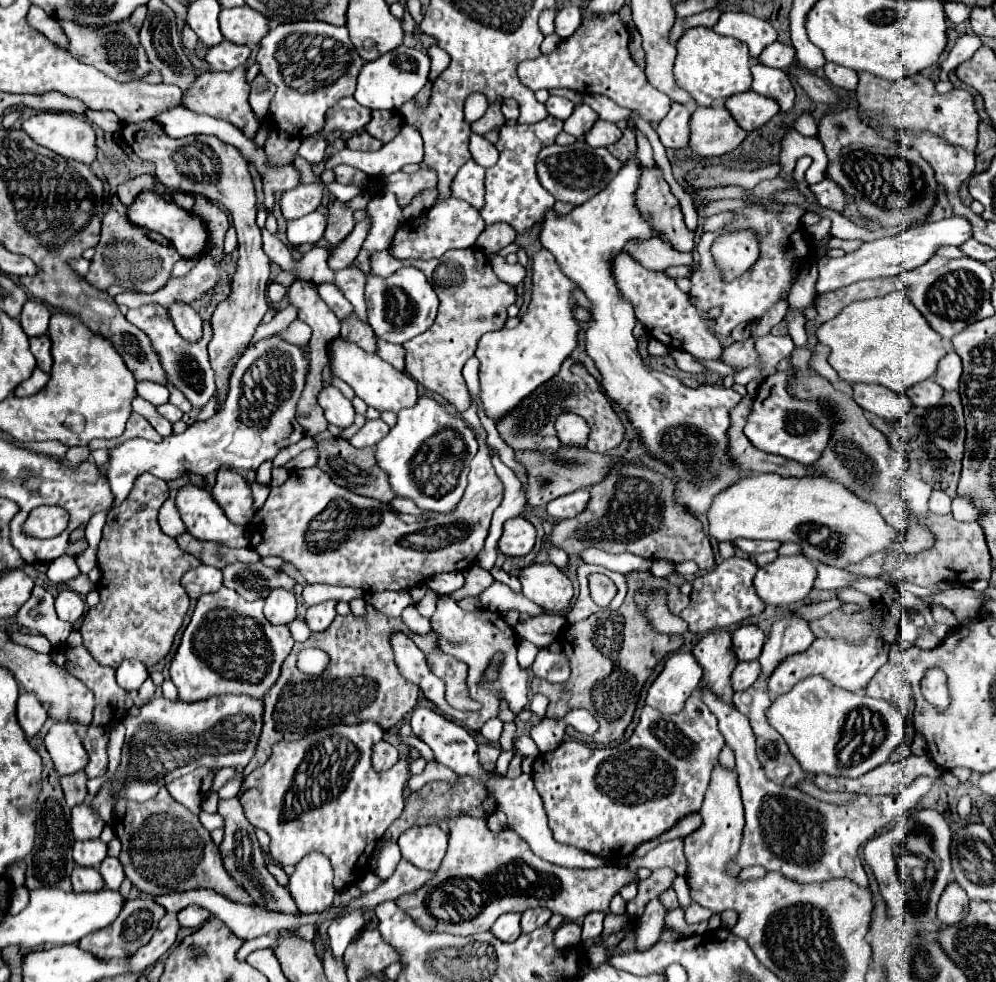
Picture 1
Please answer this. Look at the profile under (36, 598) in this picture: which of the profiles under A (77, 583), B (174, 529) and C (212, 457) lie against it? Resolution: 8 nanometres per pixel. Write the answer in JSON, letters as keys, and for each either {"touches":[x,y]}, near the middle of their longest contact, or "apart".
{"A":"apart","B":"apart","C":"apart"}

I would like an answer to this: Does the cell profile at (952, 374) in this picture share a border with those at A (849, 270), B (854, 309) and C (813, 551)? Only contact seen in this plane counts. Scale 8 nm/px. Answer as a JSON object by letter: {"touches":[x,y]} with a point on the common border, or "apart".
{"A":"apart","B":{"touches":[939,361]},"C":"apart"}

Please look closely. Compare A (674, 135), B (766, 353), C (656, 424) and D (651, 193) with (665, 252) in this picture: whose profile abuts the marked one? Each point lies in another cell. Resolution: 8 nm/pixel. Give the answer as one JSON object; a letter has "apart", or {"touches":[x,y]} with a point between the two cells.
{"A":"apart","B":"apart","C":{"touches":[638,239]},"D":{"touches":[672,247]}}

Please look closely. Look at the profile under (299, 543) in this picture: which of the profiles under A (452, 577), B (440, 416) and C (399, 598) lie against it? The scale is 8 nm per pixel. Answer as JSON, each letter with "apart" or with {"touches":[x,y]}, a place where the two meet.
{"A":{"touches":[441,573]},"B":{"touches":[468,472]},"C":{"touches":[387,590]}}

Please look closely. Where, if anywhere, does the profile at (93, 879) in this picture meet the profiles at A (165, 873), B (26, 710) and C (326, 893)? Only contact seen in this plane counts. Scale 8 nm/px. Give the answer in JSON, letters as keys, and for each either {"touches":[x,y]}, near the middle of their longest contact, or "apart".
{"A":"apart","B":"apart","C":"apart"}

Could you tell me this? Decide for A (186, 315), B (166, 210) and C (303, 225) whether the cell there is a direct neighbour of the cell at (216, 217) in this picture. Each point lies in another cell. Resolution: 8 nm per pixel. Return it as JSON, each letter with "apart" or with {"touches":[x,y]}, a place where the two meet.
{"A":"apart","B":{"touches":[206,227]},"C":"apart"}

